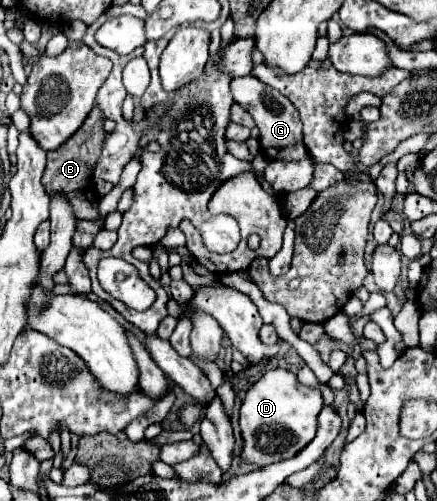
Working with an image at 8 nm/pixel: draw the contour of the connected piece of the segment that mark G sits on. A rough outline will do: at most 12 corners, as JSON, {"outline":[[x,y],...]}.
{"outline":[[251,74],[233,78],[267,160],[309,158],[299,110]]}

